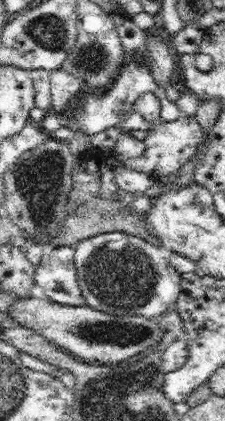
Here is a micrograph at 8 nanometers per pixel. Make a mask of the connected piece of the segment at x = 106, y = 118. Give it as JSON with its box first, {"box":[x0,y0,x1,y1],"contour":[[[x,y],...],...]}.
{"box":[39,58,180,139],"contour":[[[128,58],[124,63],[123,69],[119,71],[119,75],[113,80],[113,86],[103,94],[97,96],[94,89],[85,89],[82,107],[73,109],[66,115],[54,113],[47,113],[45,117],[39,122],[42,130],[54,139],[55,130],[59,127],[68,127],[72,131],[80,130],[84,132],[89,138],[96,133],[103,131],[108,127],[121,127],[123,133],[129,133],[131,130],[143,130],[146,132],[153,129],[153,122],[146,120],[138,111],[135,111],[134,101],[145,92],[151,92],[159,98],[160,101],[160,118],[165,123],[171,123],[175,119],[179,119],[180,109],[176,103],[173,103],[166,94],[163,86],[157,85],[157,82],[150,71],[151,66],[146,61],[139,61],[133,58]]]}

